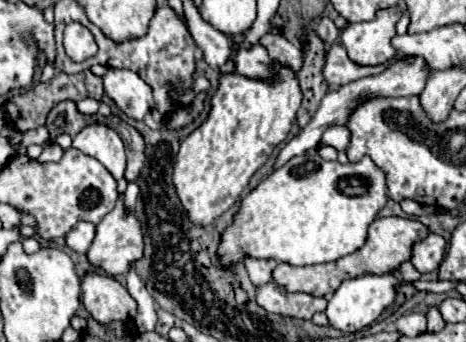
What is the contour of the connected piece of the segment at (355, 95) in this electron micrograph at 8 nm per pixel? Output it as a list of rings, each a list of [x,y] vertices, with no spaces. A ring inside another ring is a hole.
[[[409,56],[409,60],[401,60],[393,66],[389,66],[383,74],[377,74],[377,76],[367,76],[367,78],[361,78],[361,80],[355,80],[351,84],[345,84],[333,92],[327,92],[327,96],[323,98],[317,114],[311,118],[311,122],[293,138],[289,140],[283,150],[279,152],[277,160],[275,160],[275,168],[281,168],[281,164],[285,164],[287,160],[291,160],[293,156],[299,156],[299,154],[305,154],[307,150],[315,148],[321,140],[321,134],[329,128],[329,126],[345,126],[349,116],[353,114],[353,110],[371,100],[371,98],[395,98],[395,96],[419,96],[421,94],[421,88],[425,88],[425,80],[429,76],[429,66],[425,64],[425,60],[421,60],[419,56]]]

